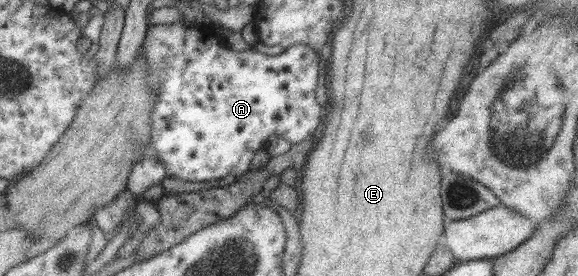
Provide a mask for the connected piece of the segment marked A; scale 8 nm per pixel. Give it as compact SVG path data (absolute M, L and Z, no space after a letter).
M179 21L170 24L149 25L148 29L146 29L142 47L145 49L149 69L156 74L155 79L158 80L158 91L156 91L158 101L150 109L150 144L158 153L159 162L165 167L168 175L172 177L192 182L210 182L210 179L219 180L221 177L226 177L226 175L239 177L252 168L250 159L258 149L265 147L268 136L272 133L284 138L290 144L294 144L309 137L308 135L311 135L314 129L318 127L318 113L320 113L321 107L316 103L316 84L319 81L320 71L319 57L312 49L306 48L305 45L295 45L295 47L290 47L279 55L262 55L256 49L248 49L237 53L226 47L222 38L211 28L198 30L196 27L186 27L182 21Z

